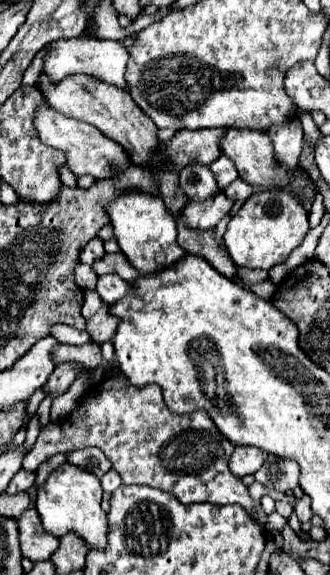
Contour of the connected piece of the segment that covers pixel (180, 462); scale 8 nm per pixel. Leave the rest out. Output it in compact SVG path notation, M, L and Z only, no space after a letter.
M119 367L113 377L91 389L65 421L49 423L41 429L33 449L25 457L25 469L35 473L49 457L91 445L107 455L127 485L149 485L173 493L185 505L205 501L215 505L239 503L253 513L263 527L267 525L261 503L253 501L247 485L229 471L233 445L217 433L209 415L205 411L191 415L169 413L161 397L161 387L147 385L145 389L137 389L119 373Z

